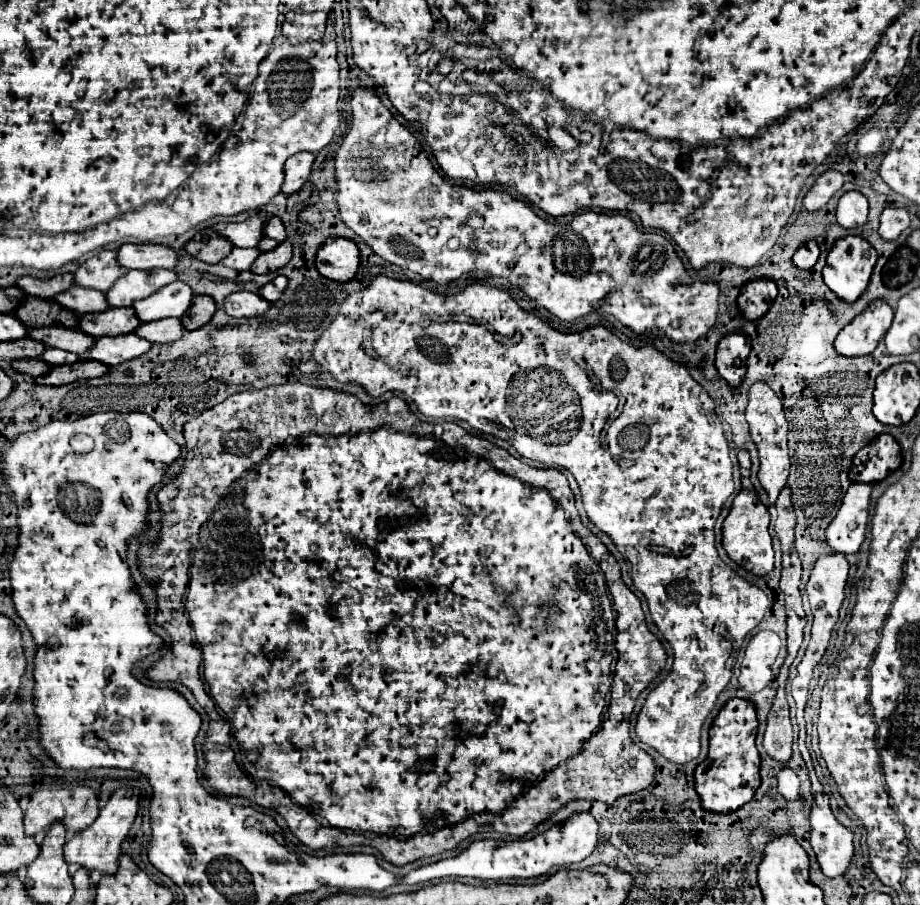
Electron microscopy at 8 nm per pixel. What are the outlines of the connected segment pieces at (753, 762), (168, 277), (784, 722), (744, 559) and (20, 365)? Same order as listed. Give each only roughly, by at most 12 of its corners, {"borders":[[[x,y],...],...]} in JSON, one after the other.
{"borders":[[[732,698],[694,780],[702,806],[732,812],[760,786],[752,702]],[[128,270],[106,294],[132,306],[178,276],[172,270]],[[772,708],[764,734],[770,758],[786,764],[792,754],[788,708]],[[738,450],[742,490],[722,528],[730,560],[754,576],[774,570],[768,510]],[[14,360],[18,372],[40,378],[50,372],[44,360]]]}

